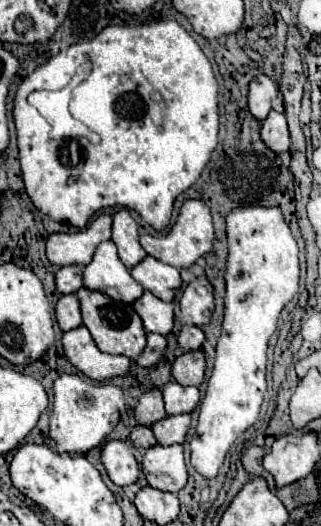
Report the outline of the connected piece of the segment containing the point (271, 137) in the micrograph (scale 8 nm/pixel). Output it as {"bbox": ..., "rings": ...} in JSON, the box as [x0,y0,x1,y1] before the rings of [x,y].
{"bbox":[262,111,290,153],"rings":[[[272,111],[264,121],[262,121],[262,141],[266,147],[270,147],[276,153],[288,151],[290,149],[290,135],[288,135],[288,125],[284,113]]]}

